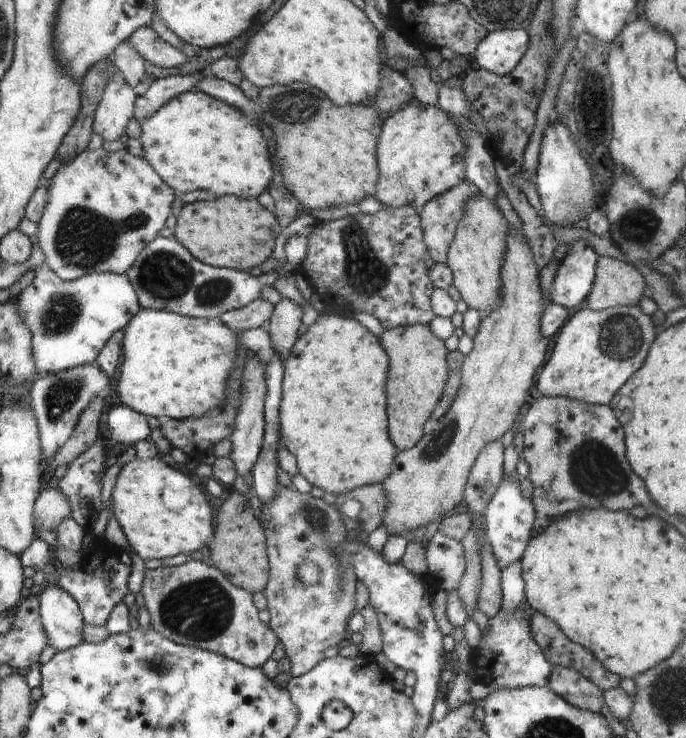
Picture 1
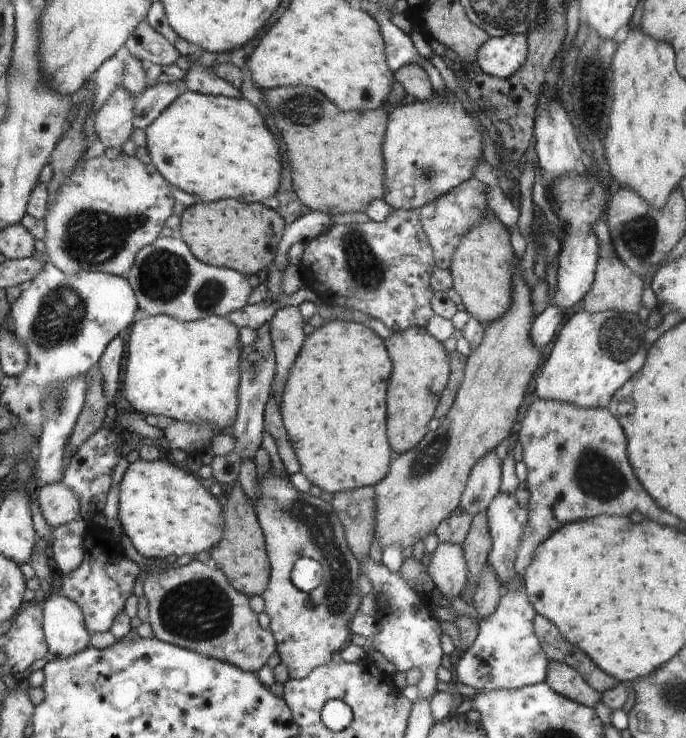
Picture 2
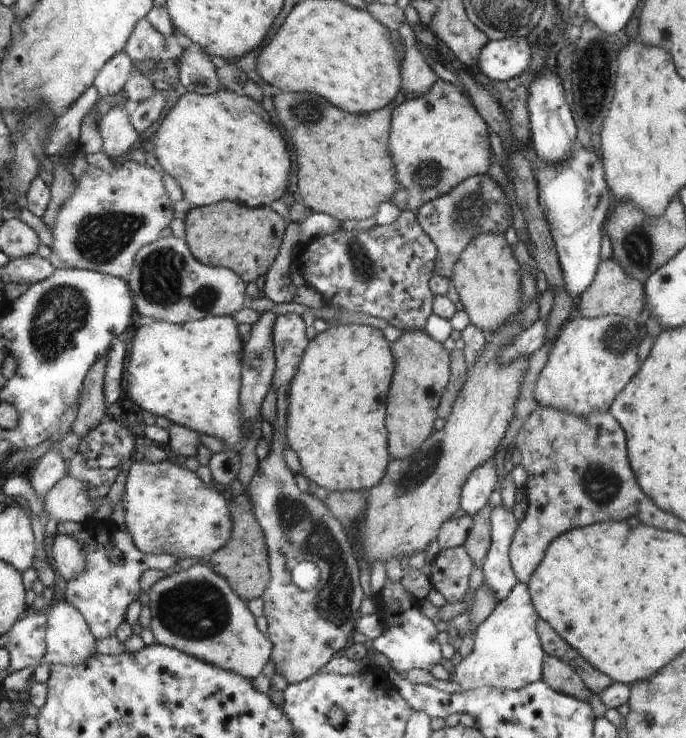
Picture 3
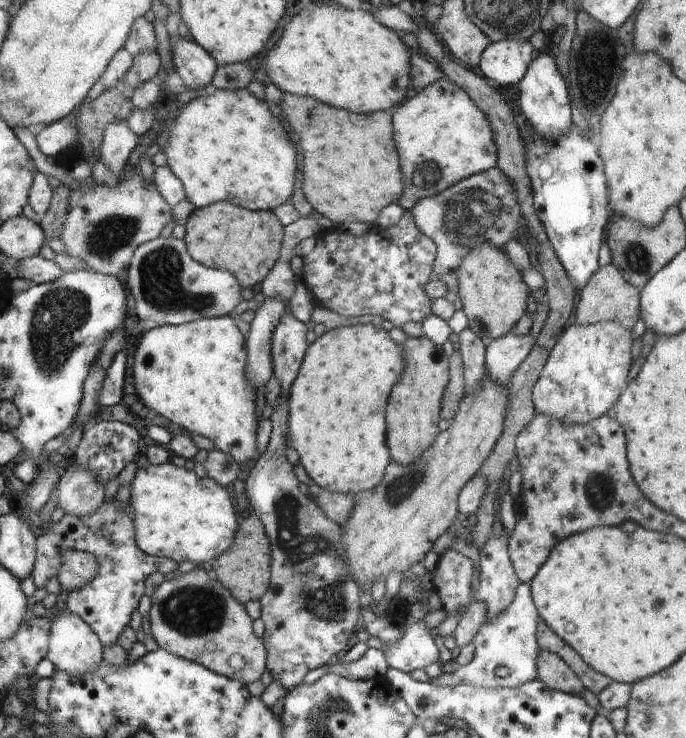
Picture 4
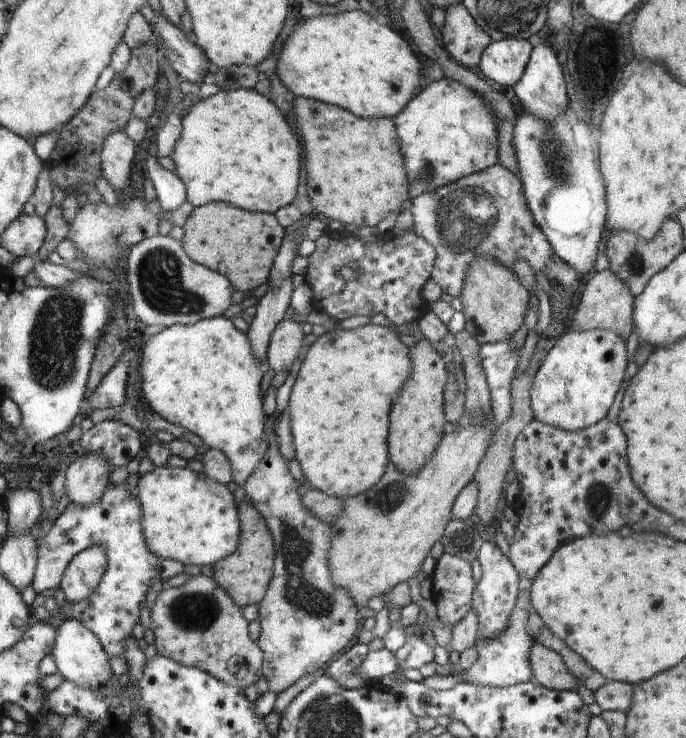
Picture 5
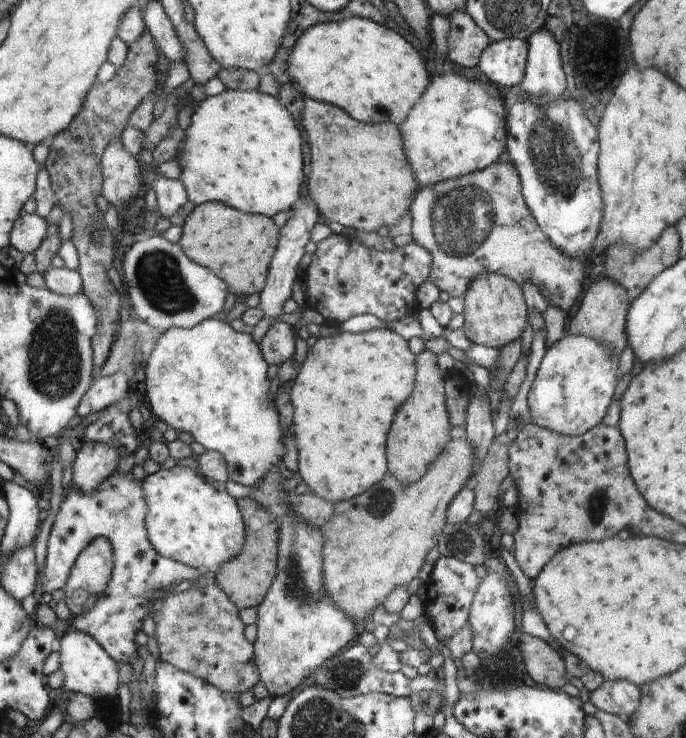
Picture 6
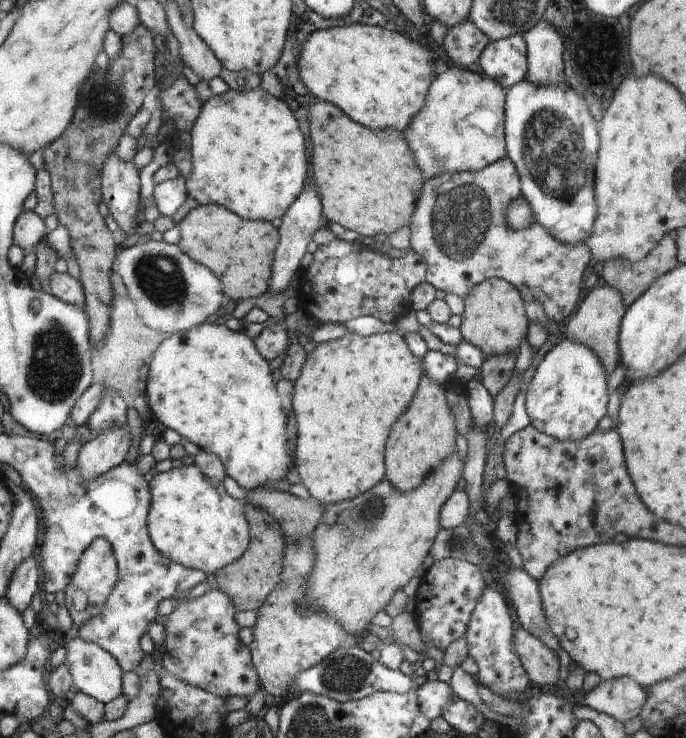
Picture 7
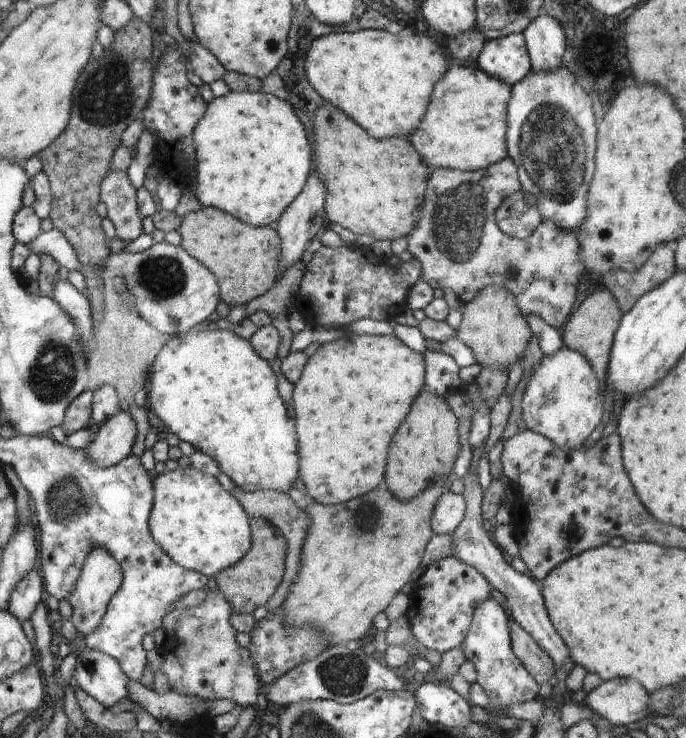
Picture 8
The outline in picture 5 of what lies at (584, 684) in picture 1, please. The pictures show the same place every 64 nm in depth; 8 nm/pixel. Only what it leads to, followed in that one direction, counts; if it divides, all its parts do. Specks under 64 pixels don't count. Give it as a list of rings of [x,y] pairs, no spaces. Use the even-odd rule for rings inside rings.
[[[534,642],[528,653],[528,660],[533,680],[541,685],[558,692],[577,690],[577,678],[568,670],[557,652]]]

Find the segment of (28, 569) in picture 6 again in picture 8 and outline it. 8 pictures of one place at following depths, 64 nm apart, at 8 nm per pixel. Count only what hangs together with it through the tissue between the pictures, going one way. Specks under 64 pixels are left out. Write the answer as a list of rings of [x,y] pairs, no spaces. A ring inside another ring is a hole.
[[[32,571],[14,591],[9,611],[14,613],[20,621],[30,620],[38,604],[45,602],[48,592],[44,579],[40,576],[40,572]]]

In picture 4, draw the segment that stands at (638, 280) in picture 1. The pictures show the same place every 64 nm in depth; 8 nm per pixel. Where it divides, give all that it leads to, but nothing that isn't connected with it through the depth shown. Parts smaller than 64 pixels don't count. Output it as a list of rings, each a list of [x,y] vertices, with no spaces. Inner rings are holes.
[[[610,263],[595,272],[592,279],[588,280],[588,284],[578,290],[574,310],[575,323],[577,325],[593,325],[594,323],[619,321],[621,325],[633,328],[639,320],[640,302],[640,290],[622,276],[616,265]]]

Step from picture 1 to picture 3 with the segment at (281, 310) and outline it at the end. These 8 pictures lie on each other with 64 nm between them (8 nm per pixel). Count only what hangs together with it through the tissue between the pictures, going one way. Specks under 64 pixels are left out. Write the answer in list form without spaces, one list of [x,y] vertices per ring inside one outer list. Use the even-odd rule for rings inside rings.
[[[289,313],[276,316],[273,329],[276,370],[273,376],[276,392],[276,424],[272,426],[272,442],[268,456],[259,462],[248,488],[252,504],[256,504],[256,517],[264,524],[268,548],[272,548],[272,588],[264,592],[263,615],[268,623],[268,636],[275,644],[272,664],[288,684],[303,682],[320,671],[326,662],[346,648],[354,632],[356,618],[360,618],[362,588],[351,542],[342,524],[334,518],[327,504],[310,493],[302,493],[295,482],[295,474],[284,460],[286,440],[286,412],[289,388],[294,380],[309,339],[301,315]],[[308,560],[318,564],[320,582],[310,590],[300,590],[290,576],[296,562]]]

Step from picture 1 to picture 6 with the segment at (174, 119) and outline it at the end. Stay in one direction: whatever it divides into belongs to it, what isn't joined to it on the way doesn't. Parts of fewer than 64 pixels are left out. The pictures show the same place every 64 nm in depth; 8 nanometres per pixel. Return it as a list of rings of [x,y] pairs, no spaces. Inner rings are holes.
[[[225,89],[219,95],[198,103],[190,120],[192,122],[187,129],[186,143],[180,152],[185,164],[179,177],[185,186],[187,200],[195,205],[220,201],[243,213],[272,218],[276,212],[288,210],[300,196],[300,186],[304,182],[302,140],[291,113],[276,97],[258,89]]]

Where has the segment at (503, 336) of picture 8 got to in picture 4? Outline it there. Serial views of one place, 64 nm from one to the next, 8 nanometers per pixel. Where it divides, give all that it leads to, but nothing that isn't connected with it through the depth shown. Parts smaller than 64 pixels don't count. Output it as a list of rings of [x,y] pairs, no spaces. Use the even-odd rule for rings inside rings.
[[[485,242],[464,258],[459,268],[458,294],[463,304],[461,310],[469,320],[469,329],[487,345],[514,331],[515,324],[525,315],[530,290],[507,253]]]

